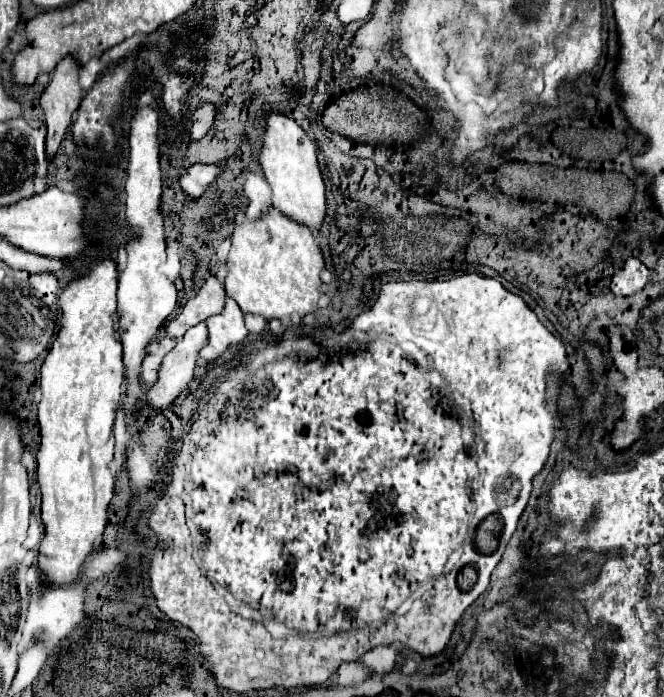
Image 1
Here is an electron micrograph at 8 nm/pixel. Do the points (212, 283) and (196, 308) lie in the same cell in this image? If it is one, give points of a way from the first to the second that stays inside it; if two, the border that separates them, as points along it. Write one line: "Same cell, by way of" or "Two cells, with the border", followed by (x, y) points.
Same cell, by way of (204, 296)

